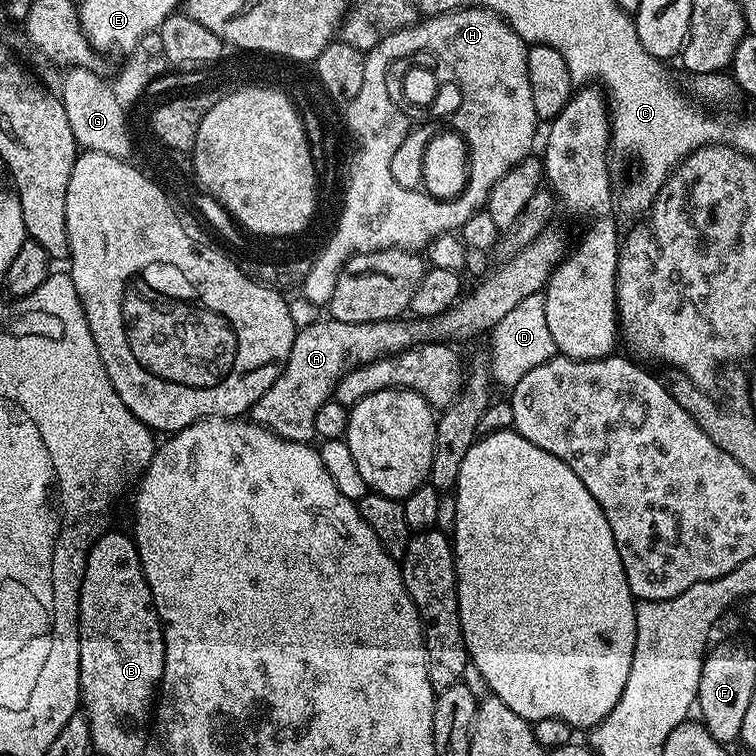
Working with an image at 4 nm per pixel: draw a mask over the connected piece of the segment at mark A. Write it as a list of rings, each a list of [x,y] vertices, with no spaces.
[[[549,226],[525,249],[509,257],[497,270],[487,275],[478,288],[458,300],[448,308],[442,316],[424,318],[415,328],[407,324],[407,319],[379,320],[369,324],[354,322],[338,322],[331,318],[316,320],[297,331],[294,346],[290,346],[290,358],[282,370],[282,374],[254,402],[250,410],[250,419],[254,424],[270,429],[284,440],[309,443],[316,436],[314,430],[314,414],[318,414],[318,406],[333,399],[336,384],[357,364],[372,364],[381,356],[393,356],[396,352],[405,352],[420,342],[457,342],[468,340],[479,332],[491,333],[514,306],[518,306],[524,298],[535,292],[543,292],[548,284],[552,271],[560,265],[569,251],[570,244],[564,241],[560,232]]]

